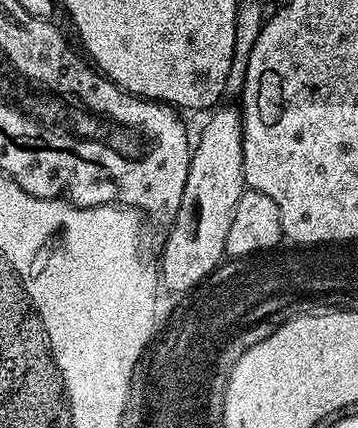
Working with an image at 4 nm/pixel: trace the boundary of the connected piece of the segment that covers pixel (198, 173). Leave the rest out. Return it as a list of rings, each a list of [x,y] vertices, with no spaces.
[[[218,105],[208,115],[210,118],[206,120],[201,135],[198,138],[196,135],[191,150],[187,184],[183,184],[183,200],[168,227],[169,235],[161,250],[159,278],[163,286],[165,281],[169,290],[194,290],[221,265],[226,257],[227,231],[231,229],[231,216],[235,216],[235,204],[239,204],[239,196],[247,189],[243,172],[241,111],[236,105],[225,105]]]

